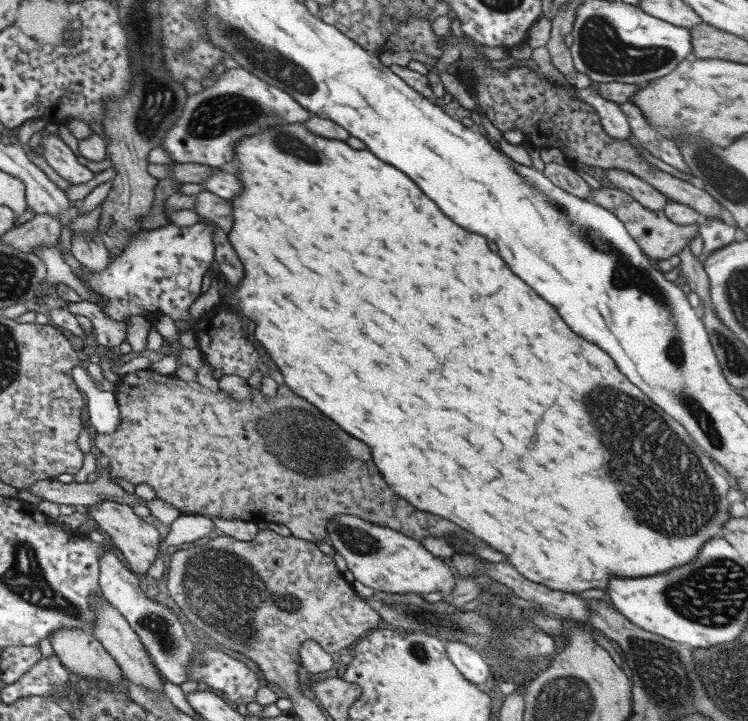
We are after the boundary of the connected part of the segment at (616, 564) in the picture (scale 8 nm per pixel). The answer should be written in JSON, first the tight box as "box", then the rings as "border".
{"box":[221,124,730,594],"border":[[[283,124],[283,127],[277,127],[275,130],[265,130],[259,134],[251,134],[251,136],[243,136],[239,142],[235,142],[233,148],[235,156],[230,163],[234,167],[233,174],[241,181],[243,190],[235,196],[229,198],[231,201],[231,228],[227,233],[227,239],[231,247],[237,252],[243,270],[245,270],[245,278],[241,280],[241,284],[237,286],[237,290],[233,292],[231,288],[231,295],[221,296],[221,304],[232,306],[233,311],[247,322],[253,320],[255,322],[255,330],[250,336],[252,340],[260,347],[260,350],[266,355],[266,358],[276,366],[279,373],[282,375],[283,382],[287,388],[303,400],[307,400],[309,404],[313,404],[321,414],[325,414],[329,420],[333,420],[343,432],[347,432],[351,438],[363,442],[371,452],[371,460],[375,464],[379,474],[383,478],[383,482],[397,492],[397,496],[401,496],[410,506],[422,510],[423,512],[431,513],[432,515],[440,516],[448,520],[451,524],[467,530],[473,536],[477,536],[479,540],[483,540],[487,546],[490,546],[495,552],[501,552],[507,562],[519,572],[523,578],[541,584],[549,590],[559,590],[559,592],[569,592],[577,594],[577,592],[585,592],[589,588],[597,588],[597,590],[605,590],[607,582],[611,576],[619,576],[619,578],[643,578],[643,576],[655,576],[655,574],[663,574],[669,572],[677,566],[683,566],[687,562],[691,562],[695,556],[699,554],[699,548],[703,542],[707,542],[713,536],[717,537],[723,523],[730,515],[729,502],[727,502],[727,492],[729,492],[729,483],[726,481],[726,476],[719,470],[719,474],[715,472],[715,464],[703,456],[703,452],[691,442],[691,438],[687,436],[687,432],[681,428],[681,425],[675,420],[671,420],[659,406],[655,406],[651,400],[647,400],[647,396],[643,394],[636,386],[633,386],[629,380],[625,380],[625,376],[617,371],[613,360],[601,352],[599,348],[595,348],[593,344],[581,340],[579,336],[575,336],[565,324],[563,320],[559,320],[559,316],[555,314],[553,306],[549,306],[545,300],[541,300],[531,288],[527,288],[527,284],[523,284],[517,276],[513,276],[507,266],[503,264],[503,260],[493,254],[487,248],[487,242],[483,236],[465,232],[463,228],[455,226],[449,218],[445,218],[437,206],[427,200],[427,196],[423,196],[423,192],[419,192],[419,188],[407,178],[403,176],[403,172],[399,172],[397,168],[391,168],[389,164],[383,164],[381,160],[377,160],[372,152],[365,149],[353,149],[341,140],[333,140],[317,136],[307,132],[305,124]]]}

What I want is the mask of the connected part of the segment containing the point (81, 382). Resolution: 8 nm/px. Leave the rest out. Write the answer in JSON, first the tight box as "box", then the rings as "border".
{"box":[72,363,119,434],"border":[[[78,363],[73,368],[72,378],[80,392],[85,393],[86,406],[89,408],[90,430],[92,433],[109,434],[119,424],[119,411],[117,405],[112,403],[98,387],[98,384],[86,374],[84,363]]]}

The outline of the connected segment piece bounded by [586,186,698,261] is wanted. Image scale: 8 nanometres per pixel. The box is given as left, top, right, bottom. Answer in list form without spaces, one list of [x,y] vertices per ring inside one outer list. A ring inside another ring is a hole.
[[[603,187],[590,190],[590,197],[586,200],[606,208],[613,216],[616,216],[625,227],[625,231],[631,236],[631,239],[637,244],[648,259],[657,261],[666,260],[674,254],[678,254],[686,248],[691,239],[698,233],[698,224],[678,225],[664,216],[663,210],[647,210],[639,202],[632,199],[626,192],[619,189]]]

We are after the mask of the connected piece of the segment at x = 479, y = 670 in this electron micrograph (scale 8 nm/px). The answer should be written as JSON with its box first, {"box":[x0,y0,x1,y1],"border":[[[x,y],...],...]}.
{"box":[444,641,490,685],"border":[[[447,641],[444,646],[447,658],[467,681],[477,685],[489,679],[490,663],[477,650],[459,641]]]}

